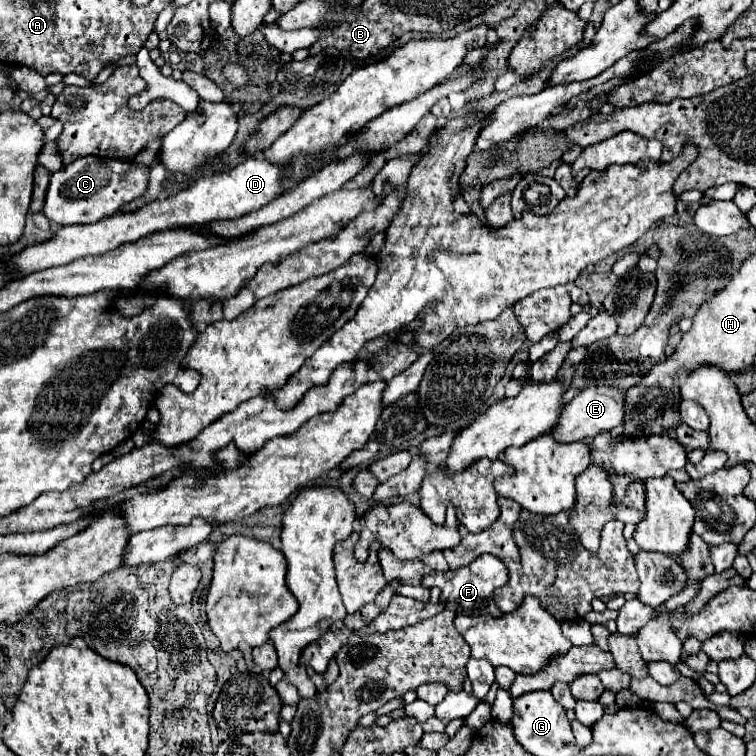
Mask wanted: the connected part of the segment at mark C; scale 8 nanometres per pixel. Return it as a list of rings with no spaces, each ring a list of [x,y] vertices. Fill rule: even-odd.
[[[82,156],[52,174],[42,212],[56,226],[98,222],[118,212],[120,206],[132,202],[134,198],[140,198],[148,190],[148,182],[148,164],[140,164],[134,160],[104,160],[96,156]]]

